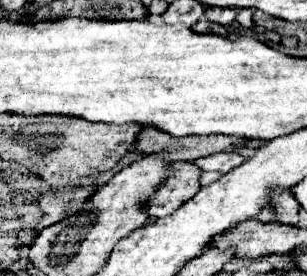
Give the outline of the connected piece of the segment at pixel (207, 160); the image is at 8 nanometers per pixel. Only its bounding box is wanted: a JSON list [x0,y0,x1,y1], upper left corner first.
[193,153,243,173]

